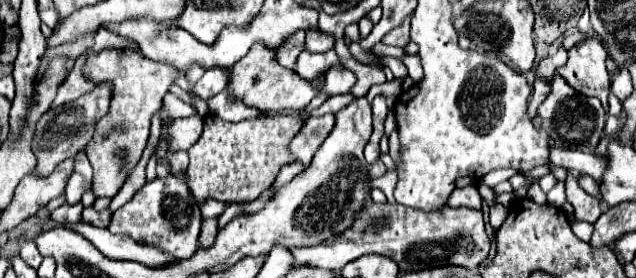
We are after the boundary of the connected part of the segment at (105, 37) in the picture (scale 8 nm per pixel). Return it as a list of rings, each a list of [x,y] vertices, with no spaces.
[[[98,29],[98,37],[94,39],[94,49],[102,49],[102,47],[131,47],[141,53],[137,44],[130,43],[126,37],[112,33],[108,29]]]

